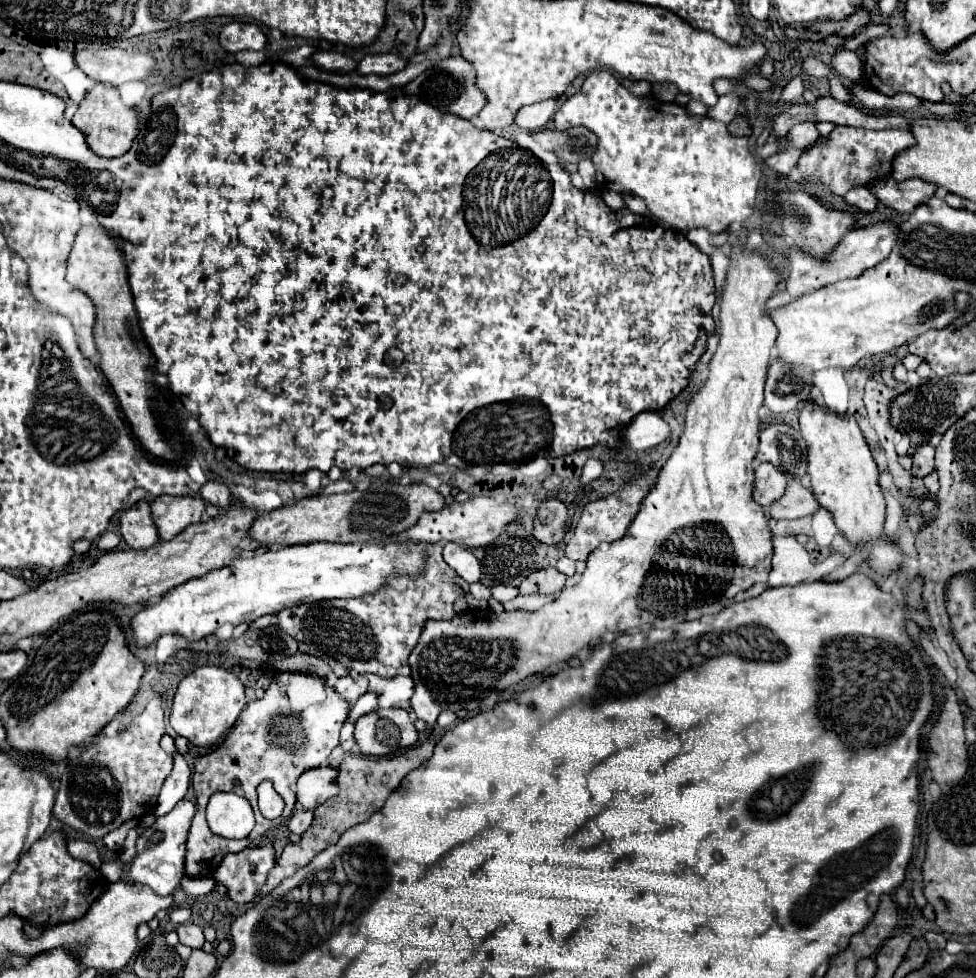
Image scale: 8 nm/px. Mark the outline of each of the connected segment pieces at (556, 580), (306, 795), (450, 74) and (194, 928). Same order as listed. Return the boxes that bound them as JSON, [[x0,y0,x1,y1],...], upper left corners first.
[[520,567,566,595],[296,765,338,811],[404,55,486,119],[176,923,204,949]]

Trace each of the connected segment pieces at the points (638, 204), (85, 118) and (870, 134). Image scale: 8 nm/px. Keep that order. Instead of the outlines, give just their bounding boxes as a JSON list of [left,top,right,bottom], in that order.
[[622,193,646,215],[72,85,138,159],[798,126,914,193]]

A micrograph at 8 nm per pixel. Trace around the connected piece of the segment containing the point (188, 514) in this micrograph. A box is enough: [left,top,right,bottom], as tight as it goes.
[152,495,204,541]

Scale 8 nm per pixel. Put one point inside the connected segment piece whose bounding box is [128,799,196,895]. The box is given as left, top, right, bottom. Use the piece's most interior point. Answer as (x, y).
(159, 863)

